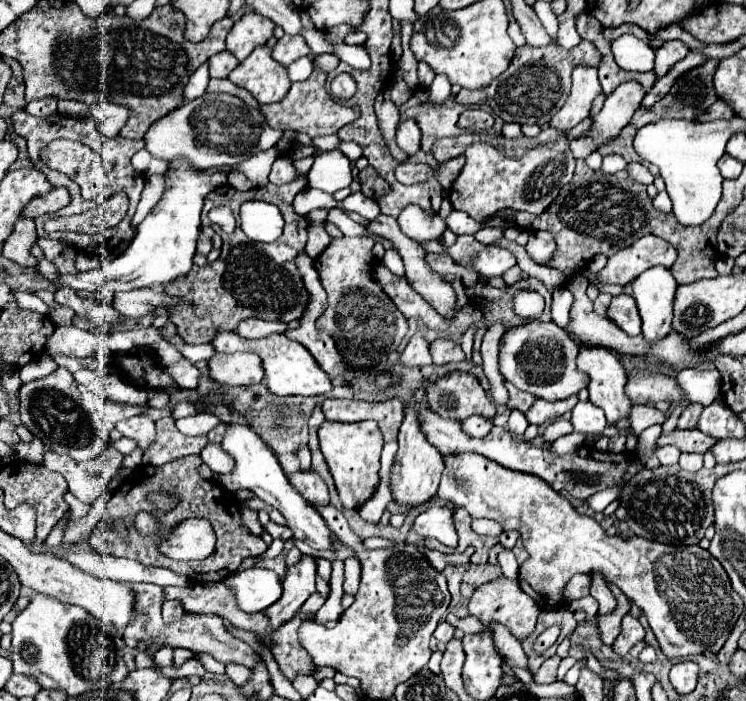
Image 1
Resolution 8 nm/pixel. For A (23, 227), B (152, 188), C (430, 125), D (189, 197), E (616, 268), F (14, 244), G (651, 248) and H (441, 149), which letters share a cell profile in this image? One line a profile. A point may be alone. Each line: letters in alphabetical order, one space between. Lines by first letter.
A F
B
C
D
E G
H

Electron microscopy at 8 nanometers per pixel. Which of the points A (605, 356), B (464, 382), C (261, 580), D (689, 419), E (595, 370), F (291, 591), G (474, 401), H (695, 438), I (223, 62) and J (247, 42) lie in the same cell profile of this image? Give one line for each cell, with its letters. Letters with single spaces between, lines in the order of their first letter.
A E
B G
C
D
F
H
I
J

